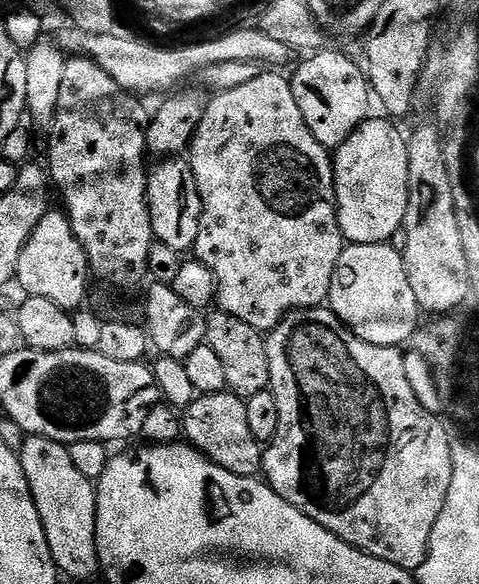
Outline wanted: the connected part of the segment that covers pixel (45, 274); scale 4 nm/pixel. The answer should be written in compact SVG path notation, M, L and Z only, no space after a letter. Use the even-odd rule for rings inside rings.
M48 208L41 223L37 223L29 243L25 243L25 251L21 251L17 285L24 289L27 297L49 299L63 309L75 311L87 297L87 277L87 256L73 231L71 220L62 208Z

